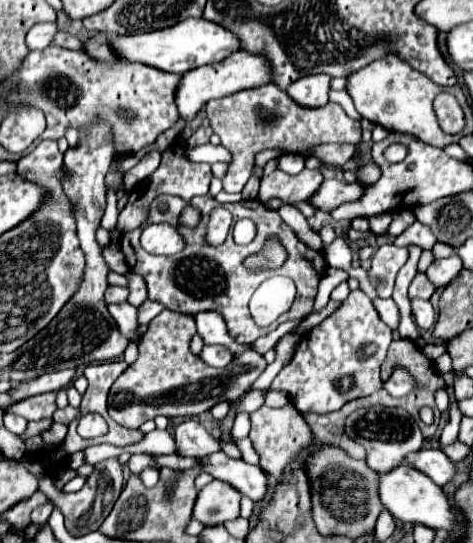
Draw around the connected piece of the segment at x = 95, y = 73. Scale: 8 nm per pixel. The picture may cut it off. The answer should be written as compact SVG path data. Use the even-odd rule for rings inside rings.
M56 45L44 51L28 53L20 63L20 91L24 97L32 97L32 105L46 105L46 131L40 139L60 139L70 127L86 129L94 123L112 123L112 141L116 157L128 157L152 145L156 137L178 121L174 91L180 75L164 75L162 71L152 71L152 67L140 67L138 63L106 63L98 61L86 51L70 51ZM48 91L62 91L62 107L50 99ZM126 107L136 113L134 121L118 123L116 109Z

